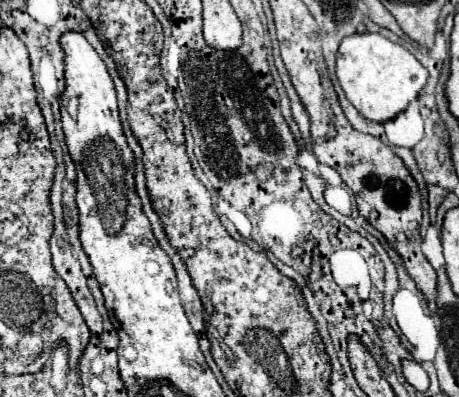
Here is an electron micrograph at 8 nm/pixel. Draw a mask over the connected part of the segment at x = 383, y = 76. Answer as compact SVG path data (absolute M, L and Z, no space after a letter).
M356 32L346 36L340 44L336 54L336 76L346 98L364 118L386 122L404 112L408 104L416 100L428 80L428 70L402 44L396 44L382 34Z

